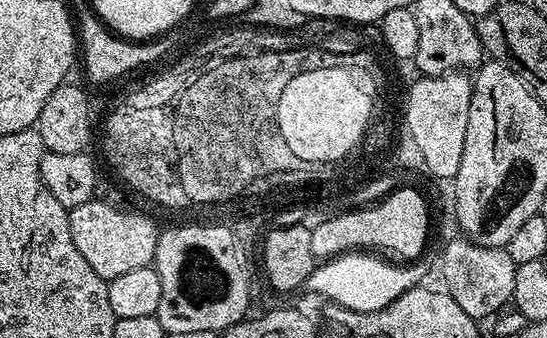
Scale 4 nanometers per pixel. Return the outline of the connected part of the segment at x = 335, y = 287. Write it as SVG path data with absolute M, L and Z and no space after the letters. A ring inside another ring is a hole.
M350 252L322 261L309 278L308 289L311 288L315 293L337 302L333 304L338 307L356 310L359 314L370 314L373 310L381 310L387 304L391 304L391 300L395 300L403 292L424 283L425 277L429 274L428 257L425 256L408 264L394 264L378 258L365 252Z

